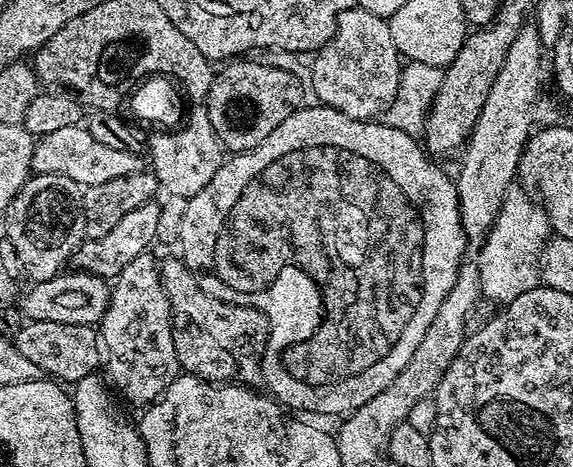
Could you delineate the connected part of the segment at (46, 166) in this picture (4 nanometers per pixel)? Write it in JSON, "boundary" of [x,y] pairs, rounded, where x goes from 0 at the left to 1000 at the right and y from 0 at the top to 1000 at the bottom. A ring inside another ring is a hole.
{"boundary":[[[131,266],[113,270],[108,278],[94,278],[94,287],[80,287],[63,300],[63,319],[56,332],[56,362],[61,370],[108,370],[126,381],[148,403],[178,396],[182,390],[209,381],[213,375],[232,375],[246,366],[243,332],[227,321],[202,321],[199,313],[185,313],[171,304],[152,272]]]}

